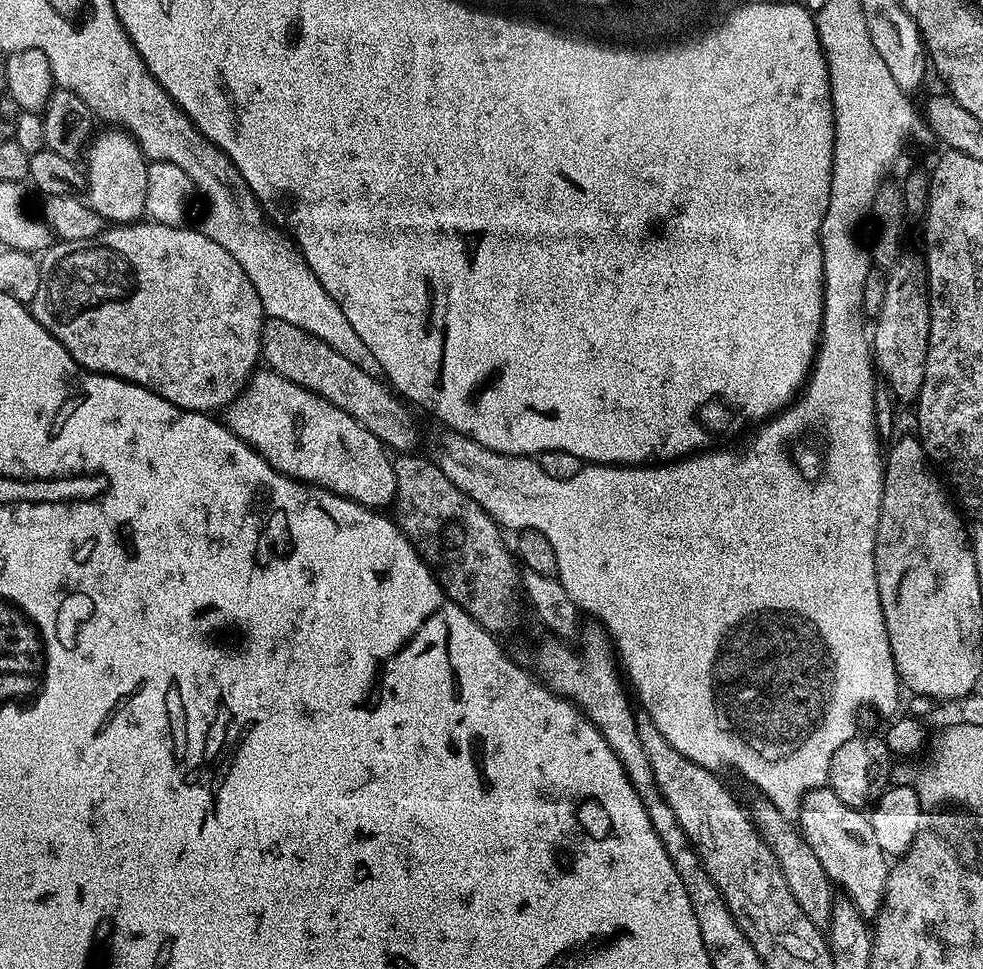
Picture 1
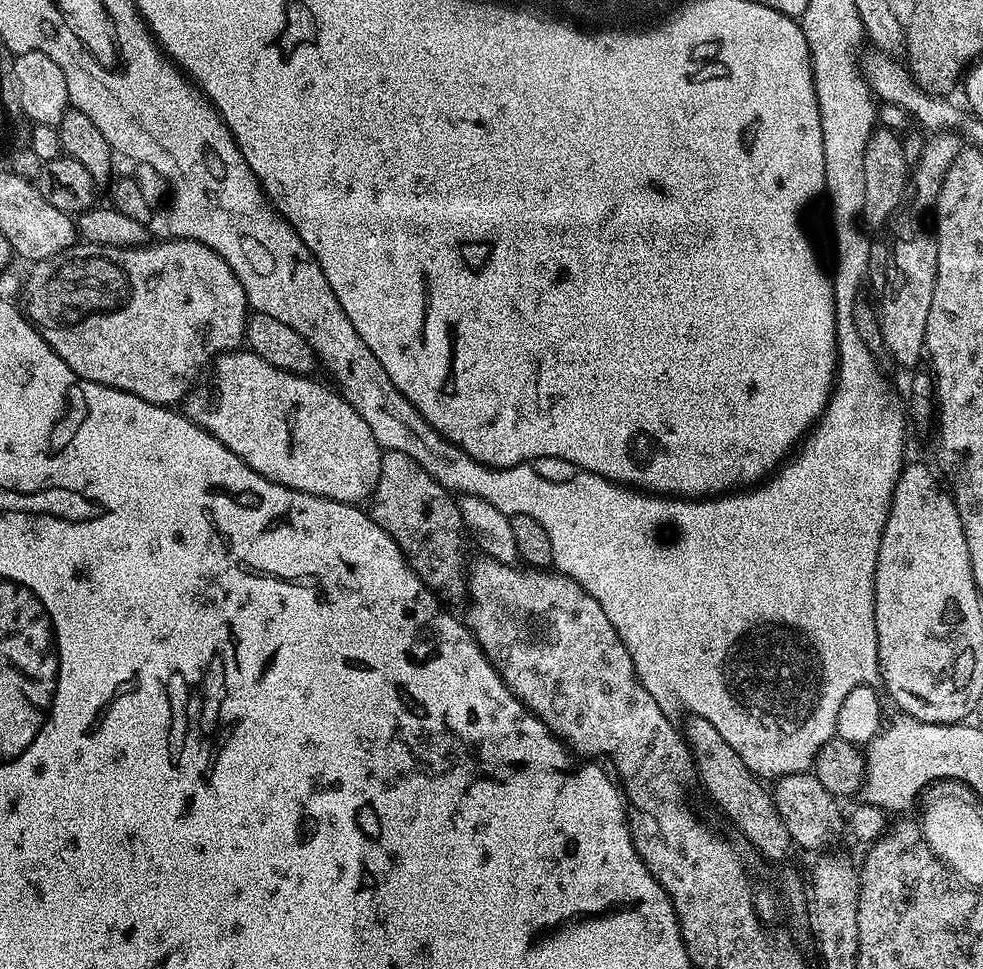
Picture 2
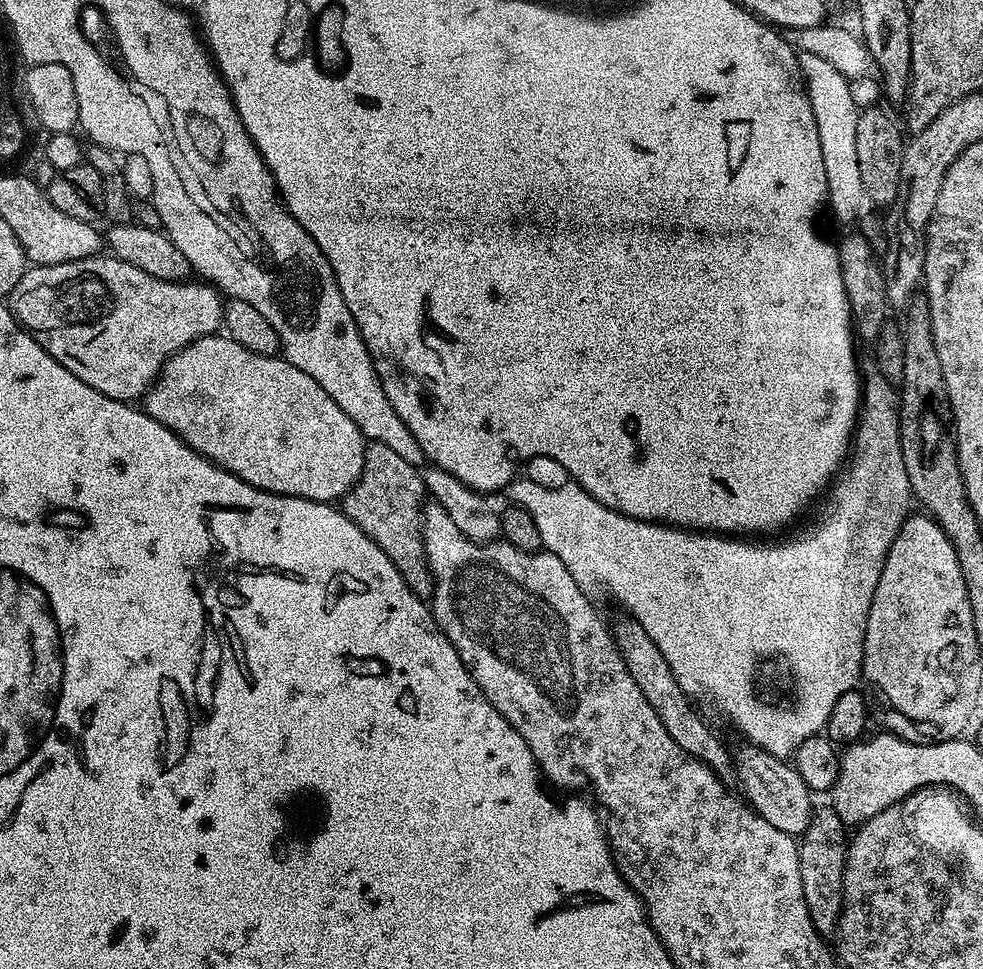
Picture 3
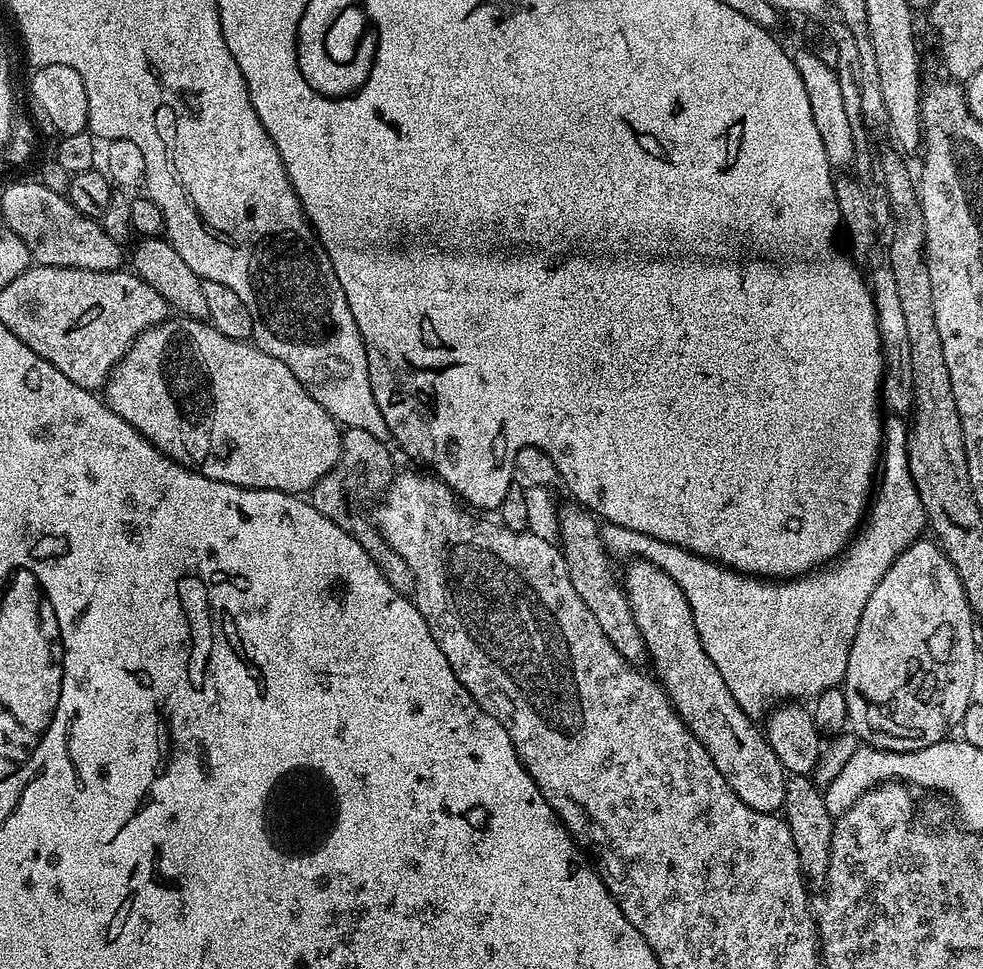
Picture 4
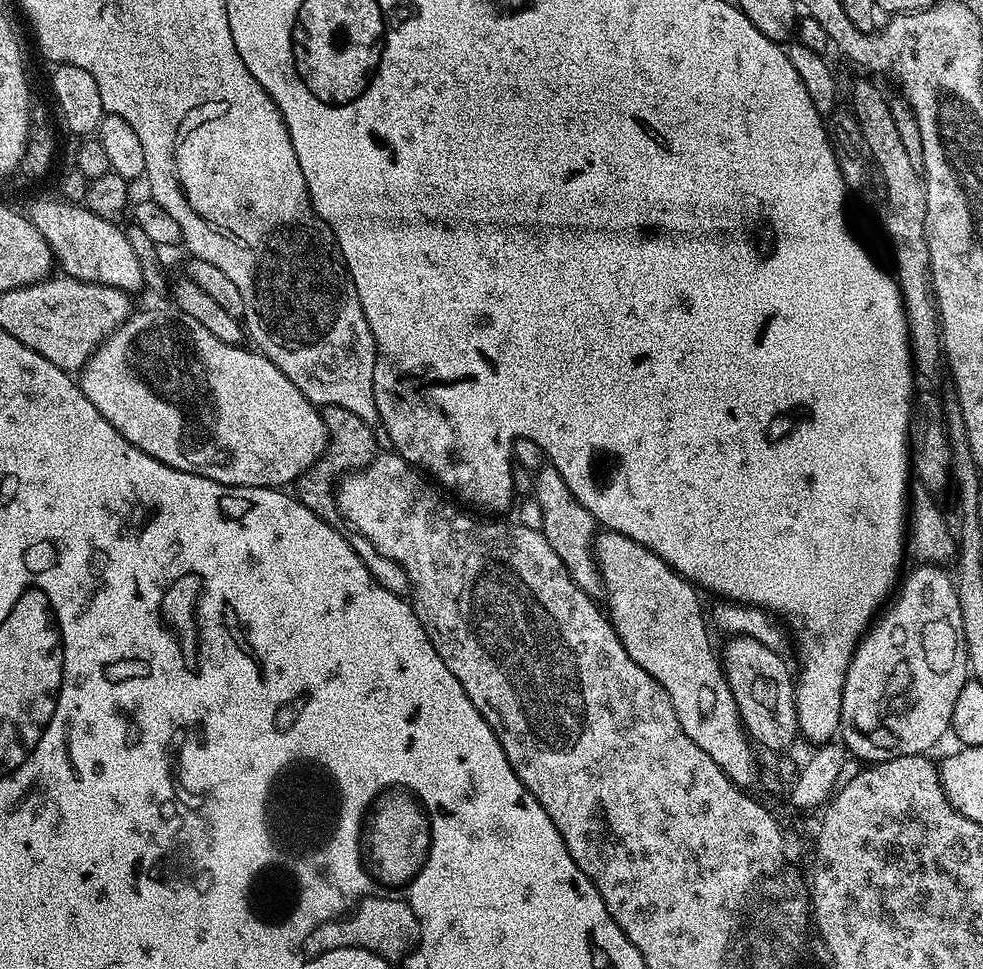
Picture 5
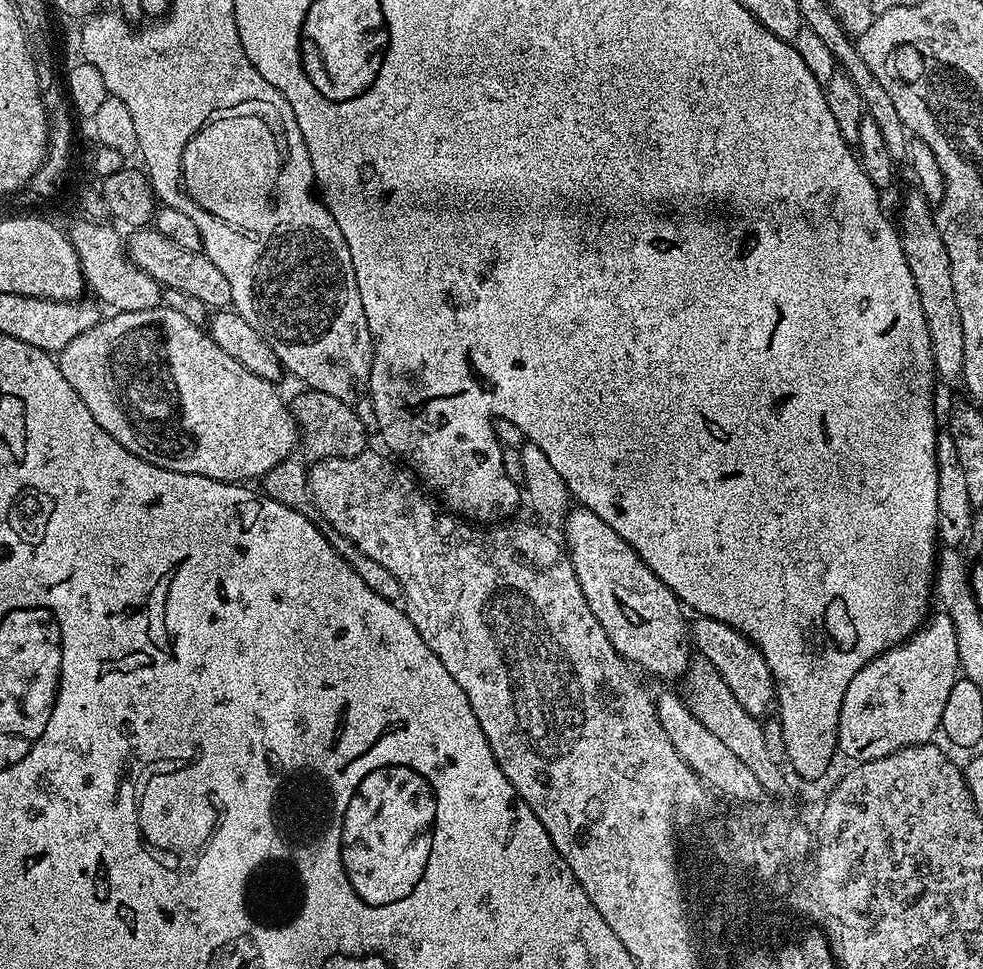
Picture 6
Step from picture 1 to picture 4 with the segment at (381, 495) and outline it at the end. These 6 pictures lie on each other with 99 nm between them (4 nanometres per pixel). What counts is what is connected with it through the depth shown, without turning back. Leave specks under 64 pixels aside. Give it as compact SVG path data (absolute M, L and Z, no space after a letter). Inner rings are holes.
M169 318L163 324L147 328L129 348L128 355L117 364L116 371L108 378L106 385L108 407L114 410L114 414L130 422L130 426L134 426L134 430L138 430L138 434L142 434L159 452L164 452L171 460L176 460L184 467L192 469L193 472L201 472L206 478L233 484L239 488L265 488L293 494L311 493L313 486L326 474L330 474L330 470L334 470L336 464L340 463L340 453L344 449L341 425L336 423L336 419L326 409L318 406L316 399L304 389L302 382L290 370L290 366L266 354L263 347L247 348L249 345L245 341L226 337L211 323L204 320L176 319L180 320Z

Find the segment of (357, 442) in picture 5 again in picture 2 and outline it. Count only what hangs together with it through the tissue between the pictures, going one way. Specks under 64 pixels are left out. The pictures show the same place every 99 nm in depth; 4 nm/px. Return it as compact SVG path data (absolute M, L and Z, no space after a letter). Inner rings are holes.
M385 451L380 457L376 489L370 497L370 515L402 550L418 578L441 601L464 600L470 571L470 540L466 535L457 499L442 487L414 458Z

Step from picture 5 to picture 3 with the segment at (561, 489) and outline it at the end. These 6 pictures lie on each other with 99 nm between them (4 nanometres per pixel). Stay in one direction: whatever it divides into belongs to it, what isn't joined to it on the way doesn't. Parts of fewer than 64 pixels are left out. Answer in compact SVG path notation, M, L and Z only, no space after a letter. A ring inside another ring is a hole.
M624 618L624 621L614 628L614 639L627 669L630 670L630 676L637 682L643 697L658 714L659 721L665 726L670 738L673 738L682 750L707 764L721 780L731 781L735 777L735 763L731 751L726 750L723 742L696 712L691 697L678 685L670 664L666 662L653 639L646 634L646 630L636 620Z

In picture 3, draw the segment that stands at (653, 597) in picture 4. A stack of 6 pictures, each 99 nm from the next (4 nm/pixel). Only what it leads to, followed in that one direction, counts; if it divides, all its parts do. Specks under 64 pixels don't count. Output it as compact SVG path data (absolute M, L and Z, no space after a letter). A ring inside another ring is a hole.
M744 742L741 745L741 748L735 749L734 752L735 779L740 780L741 786L744 787L742 796L748 807L762 818L766 818L766 822L770 822L770 826L775 826L777 830L800 838L807 829L814 811L814 803L812 804L814 793L808 789L806 782L802 782L802 774L798 774L796 767L789 763L787 759L764 752L755 744Z

